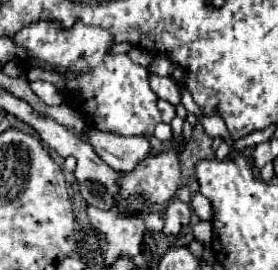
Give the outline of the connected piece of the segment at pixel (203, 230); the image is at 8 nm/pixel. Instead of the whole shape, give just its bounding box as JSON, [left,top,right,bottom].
[193,221,213,243]

